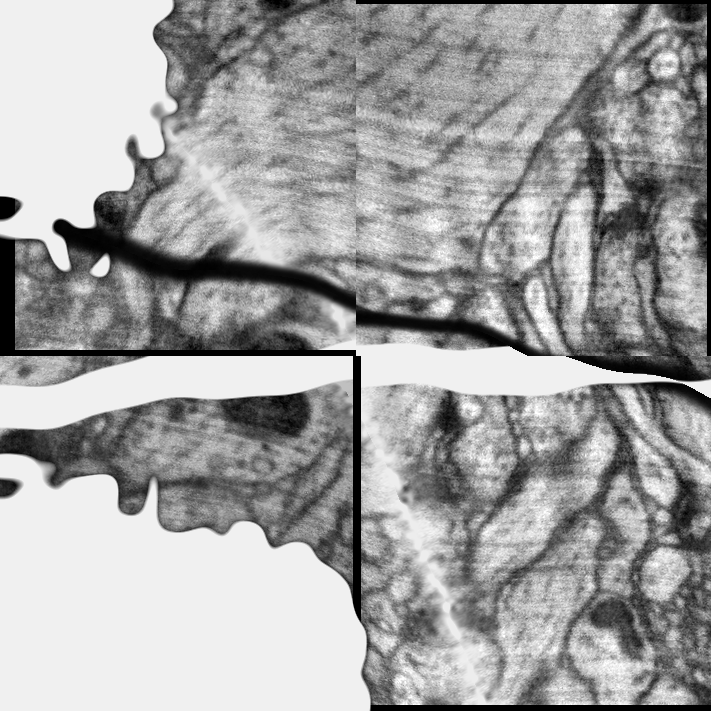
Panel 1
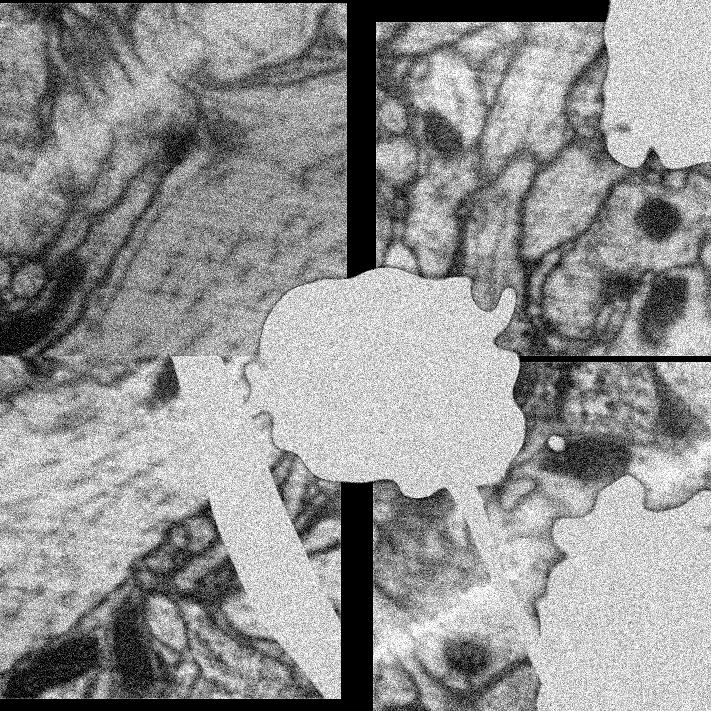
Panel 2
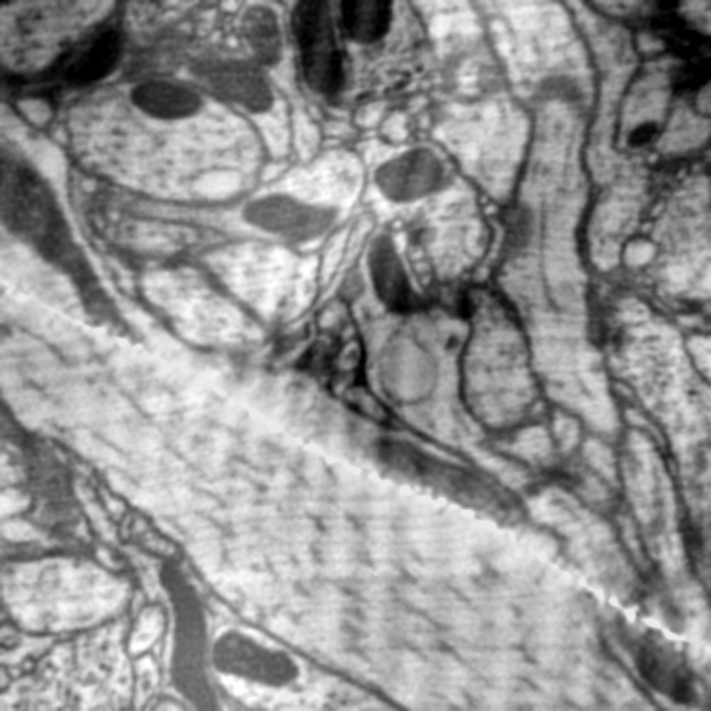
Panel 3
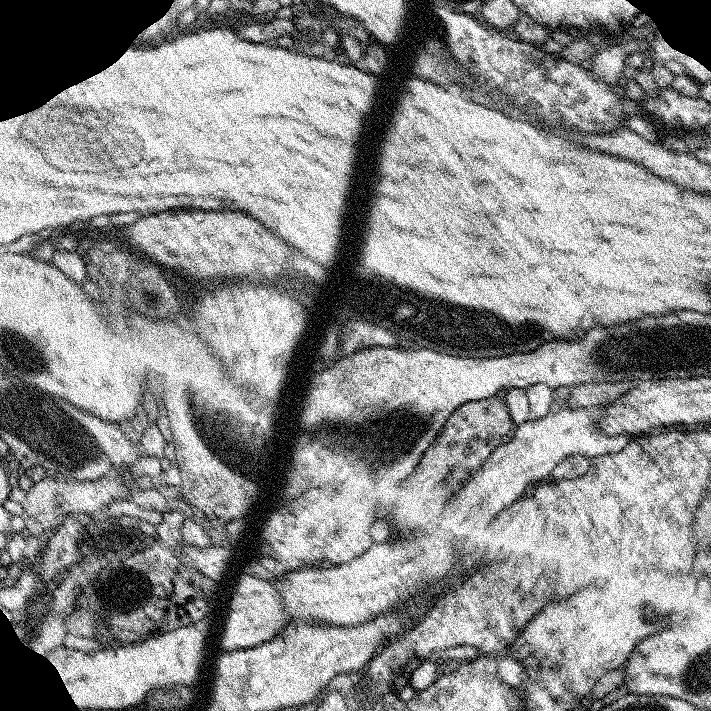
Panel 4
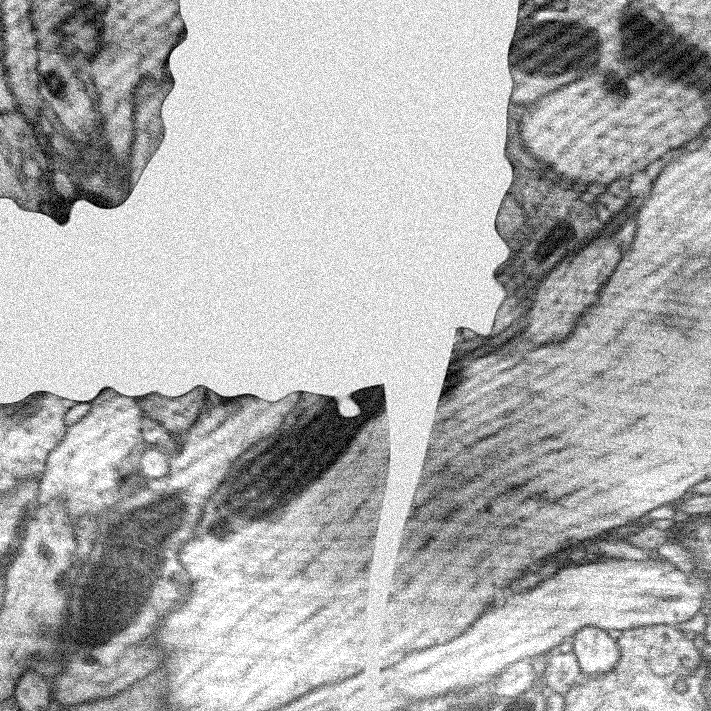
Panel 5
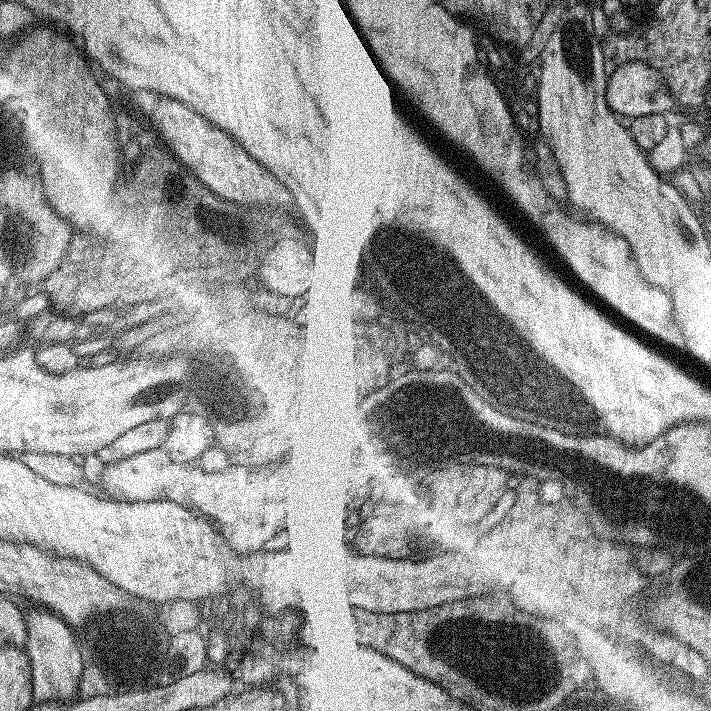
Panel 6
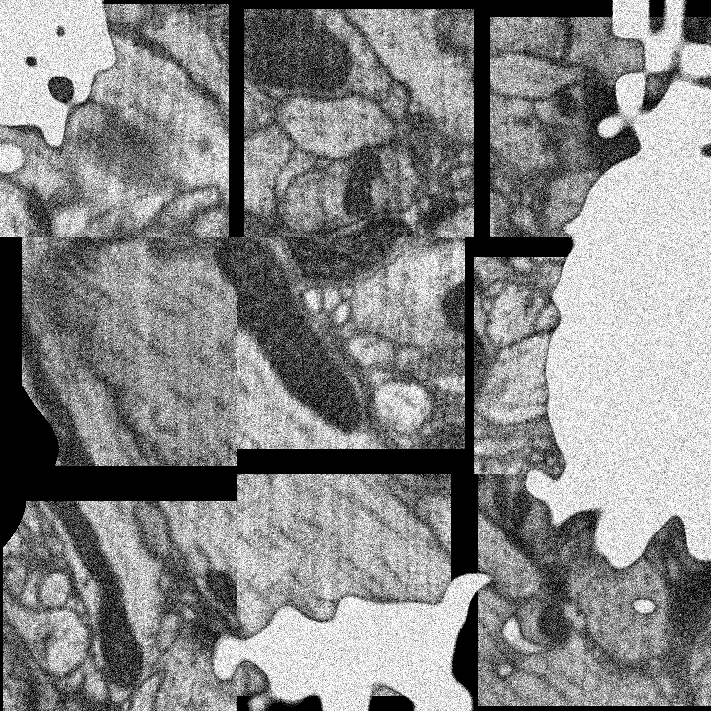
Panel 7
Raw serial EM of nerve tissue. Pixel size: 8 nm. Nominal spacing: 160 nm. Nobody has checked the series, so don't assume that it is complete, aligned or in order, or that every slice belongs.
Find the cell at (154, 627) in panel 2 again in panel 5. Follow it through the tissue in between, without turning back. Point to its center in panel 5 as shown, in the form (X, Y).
(598, 655)

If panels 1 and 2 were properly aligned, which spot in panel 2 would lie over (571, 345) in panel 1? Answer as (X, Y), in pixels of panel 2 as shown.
(70, 24)

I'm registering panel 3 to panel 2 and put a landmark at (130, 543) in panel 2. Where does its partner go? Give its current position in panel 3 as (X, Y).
(190, 529)

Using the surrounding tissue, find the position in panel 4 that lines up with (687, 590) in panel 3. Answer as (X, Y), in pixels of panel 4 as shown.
(693, 397)

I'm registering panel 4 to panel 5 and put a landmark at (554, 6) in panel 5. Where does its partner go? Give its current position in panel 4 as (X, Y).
(5, 456)

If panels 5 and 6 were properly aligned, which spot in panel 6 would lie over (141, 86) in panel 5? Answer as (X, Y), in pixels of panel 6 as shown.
(141, 580)

